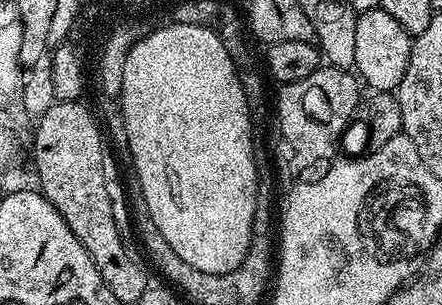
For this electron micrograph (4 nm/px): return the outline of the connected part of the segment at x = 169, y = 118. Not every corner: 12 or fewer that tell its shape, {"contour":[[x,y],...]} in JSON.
{"contour":[[155,26],[120,103],[140,198],[192,269],[254,235],[242,76],[218,32]]}

